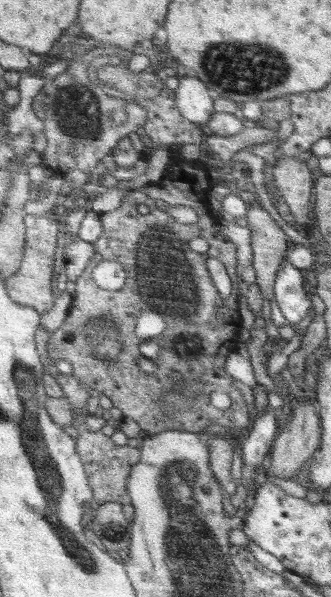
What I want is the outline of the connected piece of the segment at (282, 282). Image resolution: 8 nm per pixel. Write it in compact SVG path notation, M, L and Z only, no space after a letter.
M285 257L275 278L274 298L290 324L300 322L312 311L311 296L302 284L300 269L292 266Z

